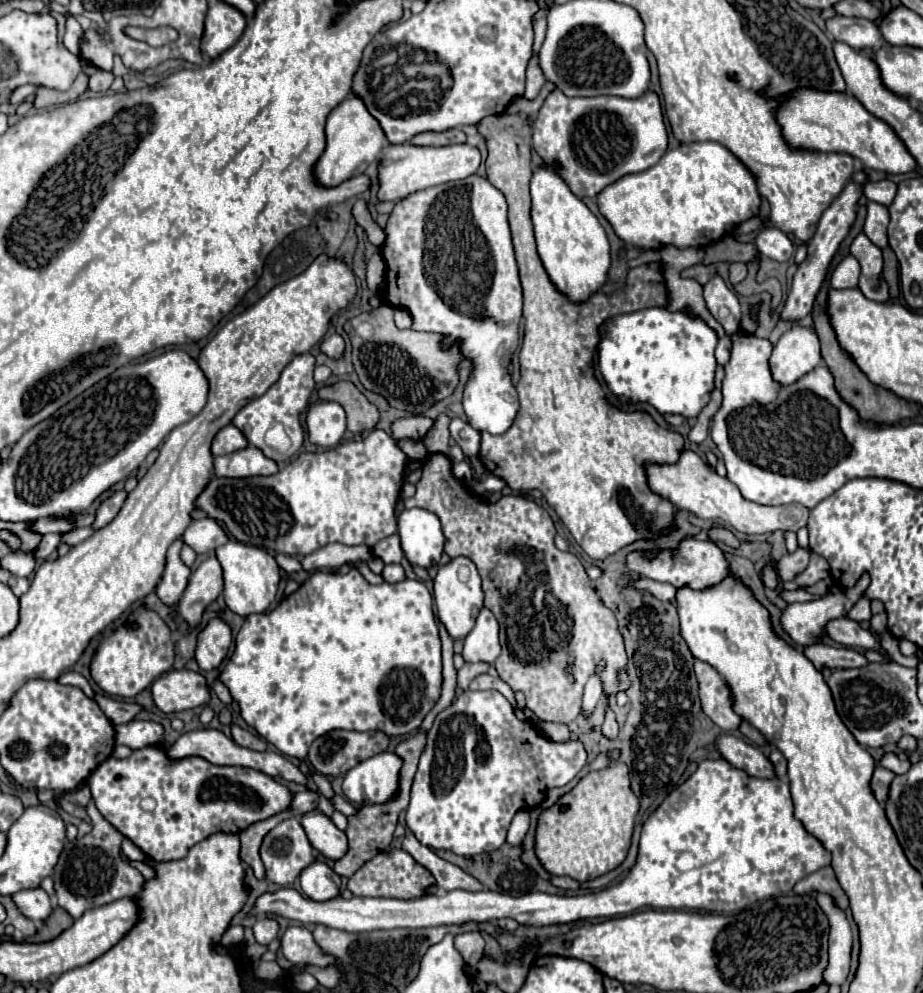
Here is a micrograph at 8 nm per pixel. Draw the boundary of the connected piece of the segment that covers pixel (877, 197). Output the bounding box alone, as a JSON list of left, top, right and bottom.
[865,180,897,206]

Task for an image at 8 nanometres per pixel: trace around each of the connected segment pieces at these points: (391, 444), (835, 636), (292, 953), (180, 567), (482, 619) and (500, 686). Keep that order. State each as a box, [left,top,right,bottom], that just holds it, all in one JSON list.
[[195,430,407,556],[827,618,887,656],[281,926,333,966],[157,538,191,606],[463,608,501,664],[471,674,515,704]]

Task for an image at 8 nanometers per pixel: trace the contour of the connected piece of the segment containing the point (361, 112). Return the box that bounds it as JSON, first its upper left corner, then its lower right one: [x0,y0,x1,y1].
[313,98,385,188]

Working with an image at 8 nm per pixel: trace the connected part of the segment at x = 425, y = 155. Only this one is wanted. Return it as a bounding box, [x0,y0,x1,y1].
[379,144,481,202]

